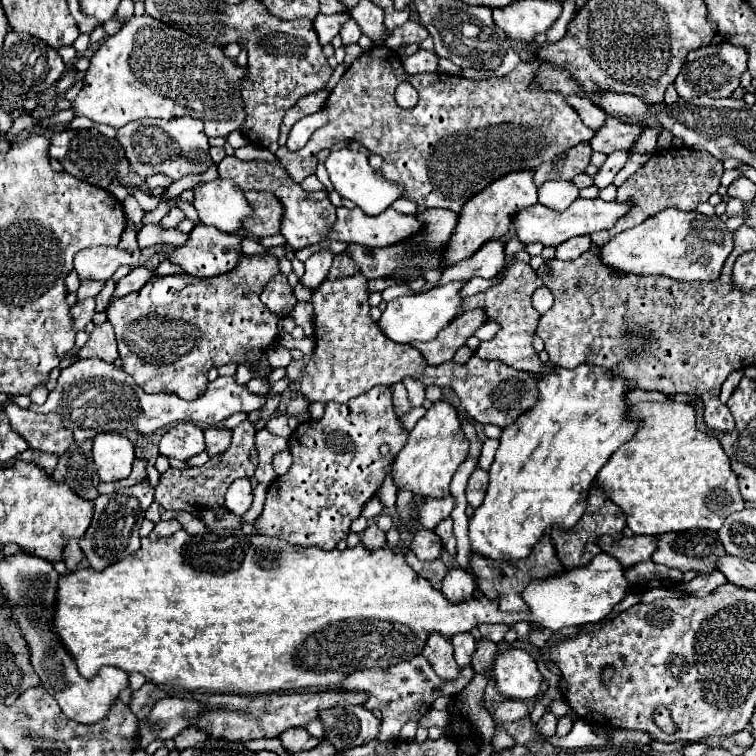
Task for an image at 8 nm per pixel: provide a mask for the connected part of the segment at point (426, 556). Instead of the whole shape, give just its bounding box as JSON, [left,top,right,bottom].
[409,529,441,561]

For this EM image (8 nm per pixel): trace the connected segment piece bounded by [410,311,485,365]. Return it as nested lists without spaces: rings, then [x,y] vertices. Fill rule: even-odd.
[[[467,311],[455,317],[447,327],[443,327],[437,339],[427,342],[413,341],[410,344],[427,359],[429,365],[441,365],[445,361],[451,361],[455,351],[461,345],[465,345],[467,337],[471,337],[475,329],[483,323],[485,323],[483,311]]]

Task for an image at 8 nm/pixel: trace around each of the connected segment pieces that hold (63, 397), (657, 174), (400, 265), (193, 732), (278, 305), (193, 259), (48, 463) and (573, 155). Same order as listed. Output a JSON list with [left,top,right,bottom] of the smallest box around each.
[[29,359,265,443],[591,147,723,247],[345,209,459,283],[173,727,209,751],[261,273,297,315],[167,225,241,277],[17,449,59,475],[535,143,591,185]]

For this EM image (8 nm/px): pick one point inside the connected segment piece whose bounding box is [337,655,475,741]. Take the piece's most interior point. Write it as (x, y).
(405, 691)

